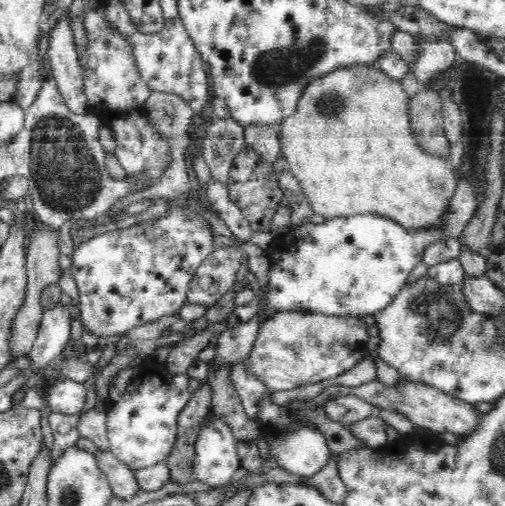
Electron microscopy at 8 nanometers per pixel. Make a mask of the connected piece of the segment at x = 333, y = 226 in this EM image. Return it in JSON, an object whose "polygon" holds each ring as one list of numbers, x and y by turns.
{"polygon":[[460,176,455,194,450,203,450,210,446,218,437,227,406,230,398,222,375,216,361,214,351,218,326,219,321,224,303,224,299,228,292,228,285,234,275,235,266,250,271,260,269,272,268,307,264,317,255,317,236,327,220,327,218,344,216,346,213,364,226,364,230,370,243,358,252,353,258,330,262,322,278,310,295,310,301,313,323,313,333,316,363,317,383,310,387,304,397,296,403,277,408,276,415,267,423,262,424,251,433,242,452,241,462,238,465,226,473,218,478,208,478,198,475,196,475,182,477,179,467,179]]}

